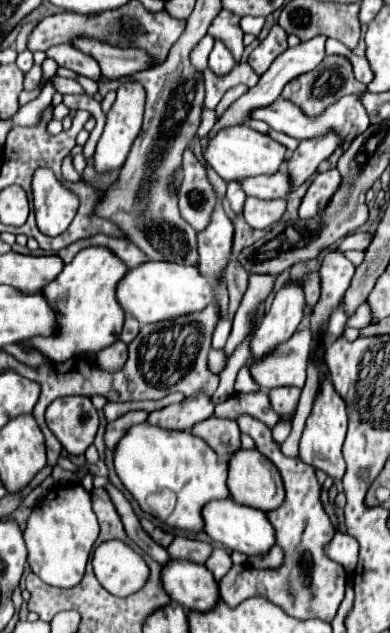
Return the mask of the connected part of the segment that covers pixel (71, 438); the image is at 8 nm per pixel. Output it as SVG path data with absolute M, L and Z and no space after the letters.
M60 397L46 409L46 423L70 455L82 455L98 431L98 411L88 397Z

